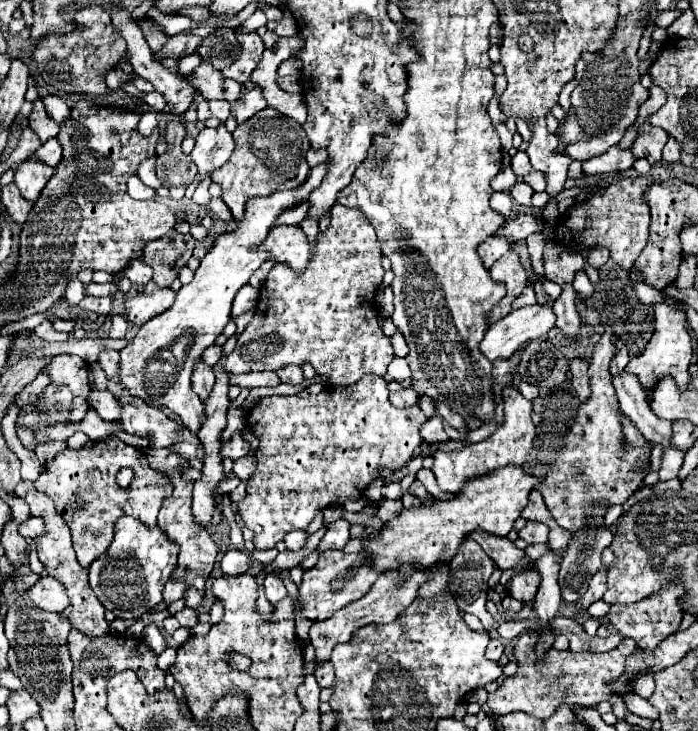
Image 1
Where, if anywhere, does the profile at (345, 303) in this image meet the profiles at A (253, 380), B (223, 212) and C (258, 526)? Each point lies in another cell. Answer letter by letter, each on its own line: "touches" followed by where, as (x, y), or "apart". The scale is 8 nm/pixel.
A: touches (253, 371)
B: apart
C: touches (358, 380)

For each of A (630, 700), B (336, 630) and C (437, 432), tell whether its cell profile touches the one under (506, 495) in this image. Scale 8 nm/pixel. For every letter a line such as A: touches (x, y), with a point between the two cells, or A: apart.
A: apart
B: touches (404, 573)
C: apart

